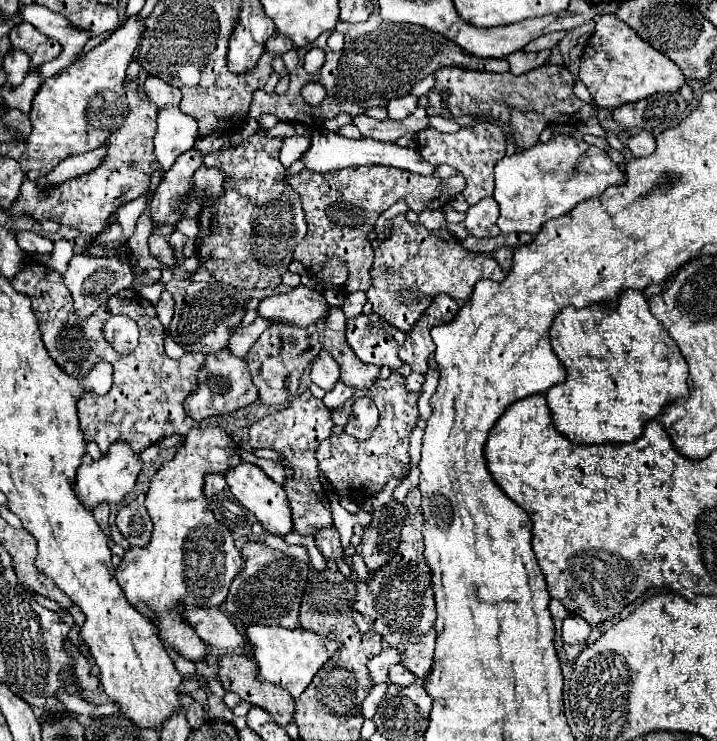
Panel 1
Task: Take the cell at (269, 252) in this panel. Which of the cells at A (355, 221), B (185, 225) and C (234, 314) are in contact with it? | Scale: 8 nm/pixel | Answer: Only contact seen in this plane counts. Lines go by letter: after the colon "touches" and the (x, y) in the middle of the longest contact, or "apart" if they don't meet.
A: touches (303, 214)
B: touches (197, 228)
C: touches (232, 284)

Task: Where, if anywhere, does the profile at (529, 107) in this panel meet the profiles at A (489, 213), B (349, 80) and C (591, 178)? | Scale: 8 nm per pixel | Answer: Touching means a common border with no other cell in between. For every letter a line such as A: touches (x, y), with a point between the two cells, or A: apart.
A: apart
B: touches (489, 72)
C: touches (531, 146)

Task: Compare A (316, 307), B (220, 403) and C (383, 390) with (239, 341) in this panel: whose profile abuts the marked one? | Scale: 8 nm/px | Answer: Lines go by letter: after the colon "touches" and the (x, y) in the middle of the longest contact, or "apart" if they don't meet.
A: touches (266, 318)
B: touches (235, 354)
C: apart

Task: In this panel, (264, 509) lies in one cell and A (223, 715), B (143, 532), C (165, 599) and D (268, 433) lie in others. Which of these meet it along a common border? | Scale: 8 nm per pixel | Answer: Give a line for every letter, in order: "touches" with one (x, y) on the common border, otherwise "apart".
A: apart
B: apart
C: touches (233, 468)
D: touches (289, 506)

